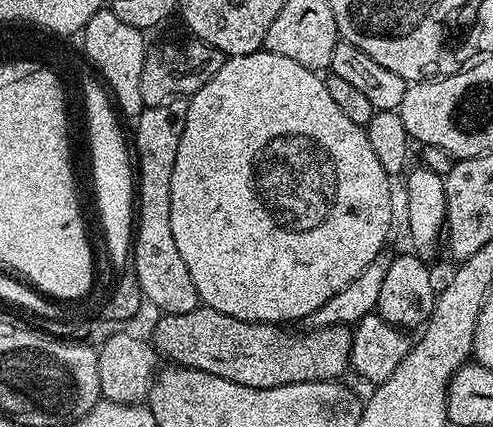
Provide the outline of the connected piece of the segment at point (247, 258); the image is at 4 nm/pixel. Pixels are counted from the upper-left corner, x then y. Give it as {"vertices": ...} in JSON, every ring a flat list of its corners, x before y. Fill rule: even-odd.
{"vertices":[[264,49,250,55,235,55,226,58,224,65,219,69,219,73,215,73,215,77,211,77,211,81,207,81,207,85,203,85,203,89,199,89,195,94,188,96,187,103,189,103,189,108,186,109,185,115,183,114,179,153,175,153,175,169,171,173,171,233,175,236,175,246,178,247,183,262,187,264,187,273,191,273,191,281,195,281,197,298,204,306,215,309,219,313,227,313,227,317,235,317,239,321,247,321,248,323,285,325,288,324,288,319,303,321,311,313,315,313,315,309,319,309,319,305,323,305,323,301,328,301,330,297,335,297,335,293,339,293,339,289,351,285,351,281,355,281,355,277,359,277,359,273,363,273,363,269,367,269,367,265,378,262,380,255,377,254,384,249,385,238,389,235,389,226,393,223,393,195,389,192,391,176,385,172,383,165,379,165,379,157,375,157,375,152,371,149,371,141,367,141,365,128,355,125,355,121,349,120,341,112,339,105,335,105,331,93,327,93,324,78,318,72]]}

